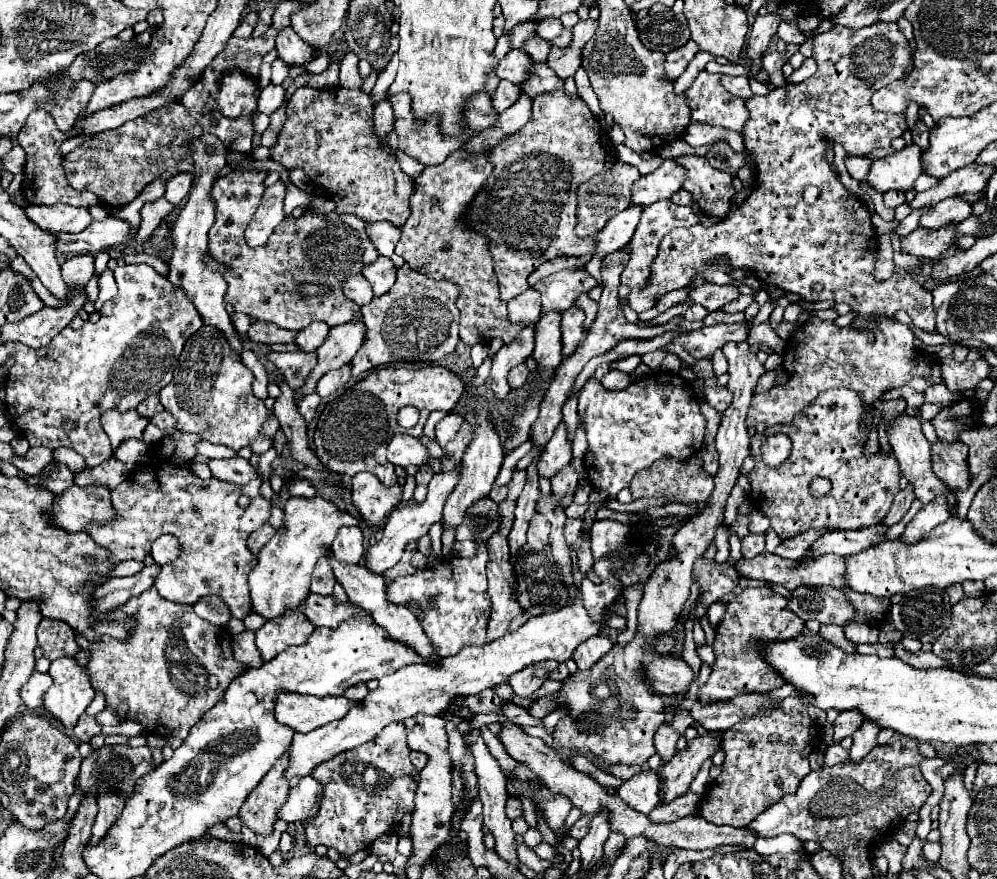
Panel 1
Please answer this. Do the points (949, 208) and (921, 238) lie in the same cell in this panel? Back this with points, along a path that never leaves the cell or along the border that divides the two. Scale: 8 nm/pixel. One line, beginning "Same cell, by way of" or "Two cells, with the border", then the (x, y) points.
Two cells, with the border (920, 227), (928, 229), (941, 229), (944, 228), (946, 225), (949, 225), (950, 223), (957, 223)

